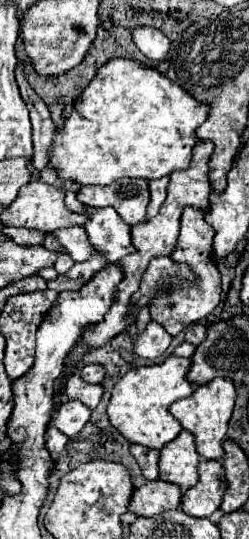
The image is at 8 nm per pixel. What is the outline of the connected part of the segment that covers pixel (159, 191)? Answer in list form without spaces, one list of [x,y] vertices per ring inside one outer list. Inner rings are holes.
[[[168,177],[150,181],[150,203],[148,203],[148,217],[146,217],[146,221],[152,219],[160,211],[162,203],[166,199],[166,185],[168,185]]]

